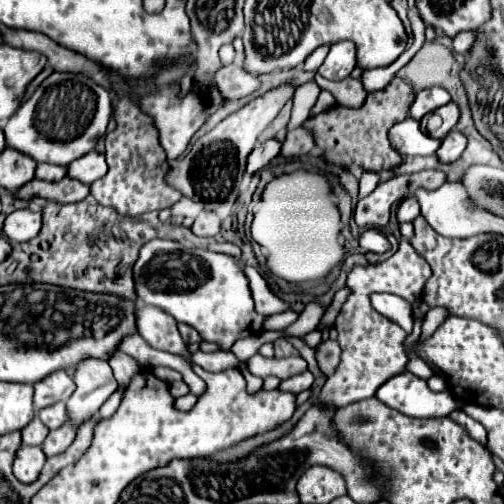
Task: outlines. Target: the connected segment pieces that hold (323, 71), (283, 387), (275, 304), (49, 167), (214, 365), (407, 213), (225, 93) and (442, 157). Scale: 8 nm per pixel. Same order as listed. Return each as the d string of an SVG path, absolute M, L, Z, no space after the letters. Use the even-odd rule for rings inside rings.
M337 42L331 46L323 66L317 70L321 76L329 80L343 80L355 68L355 44L353 42Z
M307 370L307 372L301 372L297 376L291 376L287 380L283 380L279 384L279 390L281 392L293 392L293 394L299 394L303 390L309 390L313 384L313 374Z
M245 266L245 276L249 278L249 288L251 288L251 296L255 302L255 312L261 316L269 316L269 314L277 314L289 308L289 304L285 304L283 300L279 300L267 286L267 282L263 280L263 276L257 272L257 268L253 266Z
M37 164L35 178L45 180L45 182L57 182L57 180L65 178L65 172L67 172L67 168L63 168L63 166L55 166L55 164Z
M195 352L191 362L201 366L203 370L209 370L209 372L221 372L221 370L239 366L239 360L233 356L233 352L213 352L213 354Z
M415 196L405 198L405 200L399 204L399 208L397 208L397 218L399 218L399 222L413 222L419 214L421 214L421 210L419 210L419 202L415 200Z
M235 64L221 66L213 74L211 82L223 98L241 98L241 96L247 96L259 88L259 80Z
M451 130L443 138L443 142L441 142L441 146L439 146L439 150L435 154L437 154L439 162L449 164L449 162L455 162L461 156L461 152L465 150L465 146L467 146L465 136L461 132L457 132L457 130Z

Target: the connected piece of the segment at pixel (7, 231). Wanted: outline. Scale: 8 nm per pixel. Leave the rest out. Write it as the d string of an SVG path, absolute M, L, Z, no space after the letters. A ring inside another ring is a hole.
M15 210L5 218L3 234L11 242L27 242L35 238L41 230L41 212L31 212L31 210Z

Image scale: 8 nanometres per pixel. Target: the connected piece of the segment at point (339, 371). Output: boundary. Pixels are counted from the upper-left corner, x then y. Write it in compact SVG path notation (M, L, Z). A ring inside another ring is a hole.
M401 240L399 250L389 260L371 264L365 268L355 266L349 272L347 286L351 288L351 296L345 300L345 304L333 324L337 330L337 342L341 346L341 362L335 368L335 372L327 378L317 402L333 404L333 406L341 408L351 402L371 398L371 396L375 396L375 392L381 384L385 384L391 376L405 370L407 354L405 354L403 340L405 340L407 332L393 320L389 320L389 318L381 316L377 310L373 310L369 304L369 294L371 292L389 292L389 294L397 294L403 298L417 298L417 294L421 294L421 288L429 280L429 276L431 276L431 266L427 264L425 258L421 258L415 252L415 248L409 244L409 240Z

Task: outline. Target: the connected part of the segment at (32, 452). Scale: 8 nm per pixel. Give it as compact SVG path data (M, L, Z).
M21 446L13 462L13 474L19 482L29 484L37 480L43 464L45 464L45 454L39 446Z

